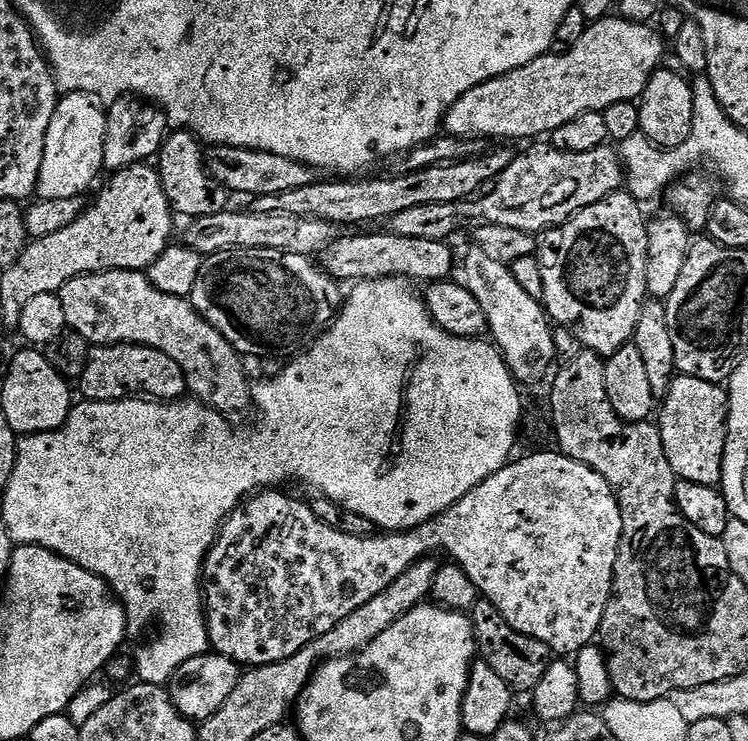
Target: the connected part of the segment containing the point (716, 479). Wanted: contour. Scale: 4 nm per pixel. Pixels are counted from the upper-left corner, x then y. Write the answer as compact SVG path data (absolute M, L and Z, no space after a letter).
M677 375L659 405L658 427L666 458L676 477L711 488L723 481L728 437L728 393L721 385L711 384L702 378Z

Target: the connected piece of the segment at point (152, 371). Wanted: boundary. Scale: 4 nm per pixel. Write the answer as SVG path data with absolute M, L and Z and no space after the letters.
M102 344L90 347L86 370L82 370L78 387L85 401L89 400L155 400L179 402L188 392L188 377L182 366L162 354L141 344Z

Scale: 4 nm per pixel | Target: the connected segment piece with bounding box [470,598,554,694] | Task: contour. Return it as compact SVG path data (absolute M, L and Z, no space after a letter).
M477 599L470 613L472 627L476 629L476 646L478 656L483 663L490 666L517 693L531 693L533 688L542 682L542 674L546 674L548 665L552 663L554 654L538 638L530 638L518 630L514 630L502 618L502 614L489 600Z

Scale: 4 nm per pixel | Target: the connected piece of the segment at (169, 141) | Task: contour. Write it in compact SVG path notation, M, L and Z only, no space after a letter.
M183 130L169 131L164 145L159 150L158 171L162 190L166 194L168 205L172 207L177 217L209 216L225 211L229 207L229 193L225 192L223 186L208 173L208 168L204 164L205 155L206 148L200 137Z

